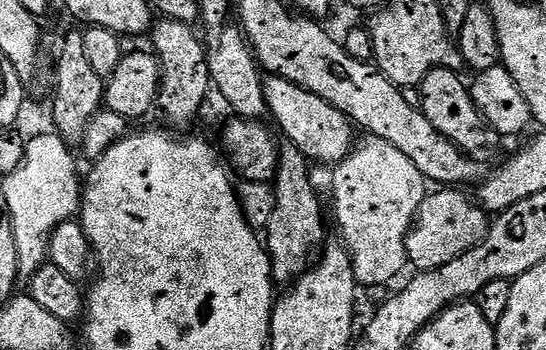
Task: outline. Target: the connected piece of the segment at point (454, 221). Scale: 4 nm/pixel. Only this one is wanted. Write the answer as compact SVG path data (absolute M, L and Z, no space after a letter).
M439 188L428 193L407 234L407 260L416 271L440 270L487 237L489 214L455 188Z

